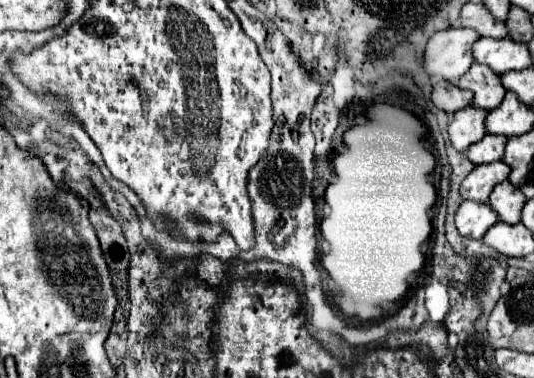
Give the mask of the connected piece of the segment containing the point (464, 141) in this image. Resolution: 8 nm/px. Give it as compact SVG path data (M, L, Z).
M467 105L465 109L461 109L453 115L453 121L449 123L447 133L449 133L451 145L457 151L463 153L463 151L467 151L467 147L471 143L477 143L485 137L485 127L483 127L485 115L487 115L487 111L475 109L471 105Z

